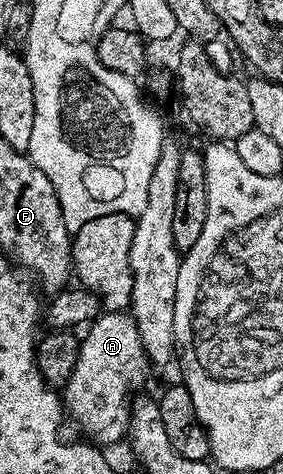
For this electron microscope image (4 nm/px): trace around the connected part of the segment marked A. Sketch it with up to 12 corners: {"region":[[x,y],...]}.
{"region":[[129,312],[89,322],[60,396],[93,444],[127,436],[148,358]]}

